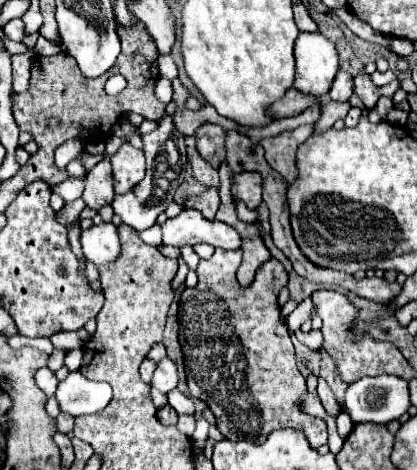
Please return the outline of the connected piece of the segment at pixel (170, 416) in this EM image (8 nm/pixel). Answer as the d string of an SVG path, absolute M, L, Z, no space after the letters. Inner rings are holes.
M165 405L165 407L161 407L161 409L157 411L157 419L159 419L161 423L165 423L165 425L177 425L177 411L175 411L173 407Z

